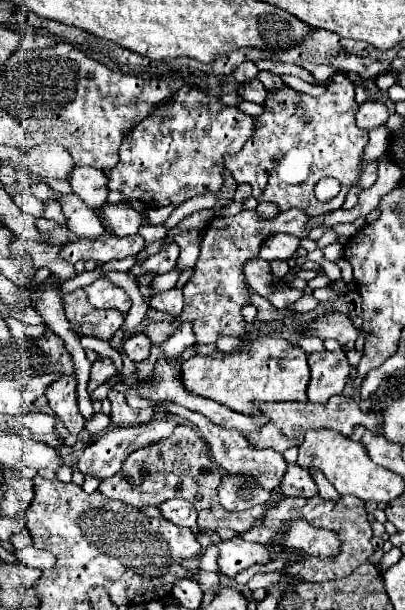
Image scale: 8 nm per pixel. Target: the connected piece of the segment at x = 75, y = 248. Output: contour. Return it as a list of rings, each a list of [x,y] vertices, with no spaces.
[[[104,233],[96,241],[78,239],[74,243],[68,243],[66,247],[62,247],[60,257],[68,259],[70,263],[76,263],[78,259],[84,259],[84,261],[94,259],[94,261],[106,263],[112,259],[126,259],[130,255],[136,255],[138,251],[142,251],[142,247],[144,247],[142,235],[114,237],[114,235]]]

